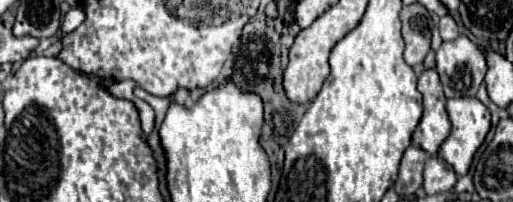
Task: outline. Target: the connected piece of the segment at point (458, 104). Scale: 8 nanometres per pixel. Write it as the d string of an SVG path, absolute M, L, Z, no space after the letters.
M477 98L447 100L447 112L451 120L451 134L441 144L439 156L451 164L459 176L463 176L489 132L491 114Z

